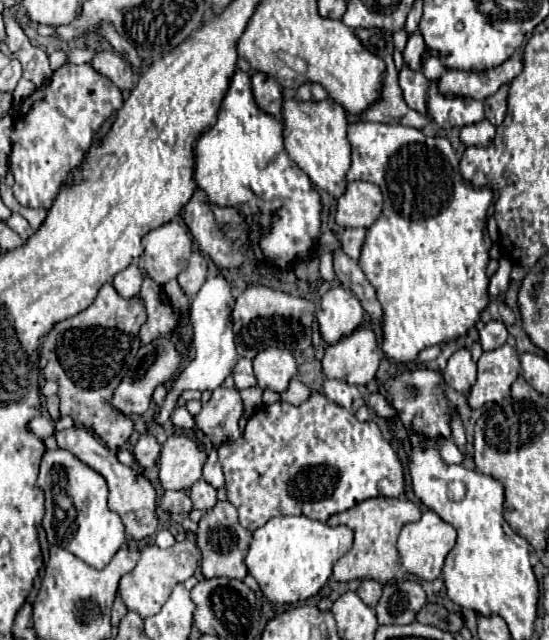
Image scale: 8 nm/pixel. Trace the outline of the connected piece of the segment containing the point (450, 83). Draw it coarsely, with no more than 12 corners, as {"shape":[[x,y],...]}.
{"shape":[[523,59],[493,69],[445,71],[445,95],[487,99],[523,69]]}

